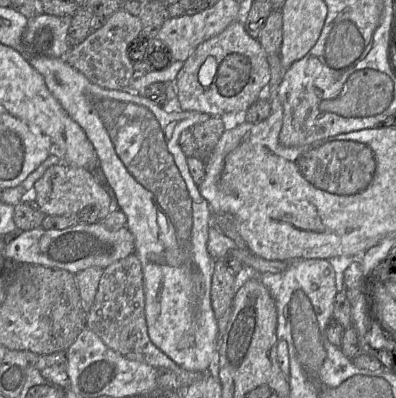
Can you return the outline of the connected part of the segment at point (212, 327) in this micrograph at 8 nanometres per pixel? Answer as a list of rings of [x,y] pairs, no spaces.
[[[27,56],[26,59],[29,64],[43,76],[48,90],[61,104],[63,109],[84,130],[95,148],[99,167],[104,174],[105,180],[114,192],[117,205],[126,216],[126,227],[134,238],[134,253],[138,257],[142,267],[145,317],[150,340],[158,349],[183,369],[200,373],[207,372],[215,351],[218,351],[218,320],[215,317],[211,305],[211,282],[215,259],[211,257],[207,249],[211,209],[207,201],[200,194],[197,185],[189,173],[187,158],[179,146],[179,137],[182,131],[186,129],[191,130],[193,126],[209,120],[212,116],[197,111],[166,111],[163,107],[154,104],[149,99],[139,96],[132,91],[102,88],[91,83],[81,72],[74,69],[65,58]]]

